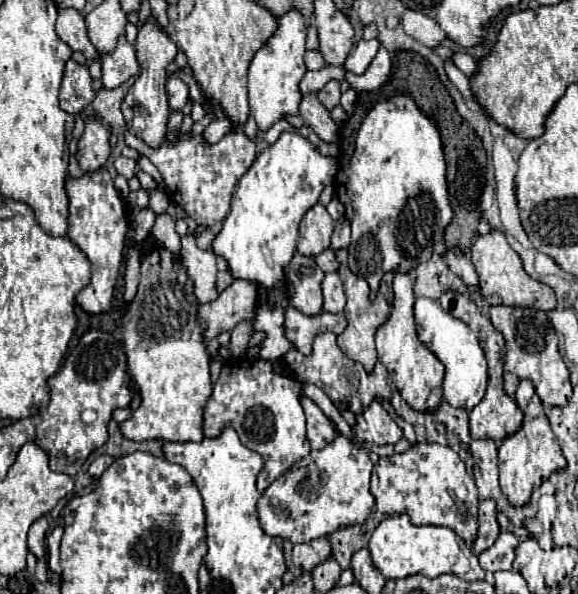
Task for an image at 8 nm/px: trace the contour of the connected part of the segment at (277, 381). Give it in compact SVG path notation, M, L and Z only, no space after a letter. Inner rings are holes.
M230 359L224 363L214 383L212 395L204 407L204 435L218 437L218 433L230 425L248 449L262 455L264 467L258 473L258 491L264 491L310 453L300 395L300 383L272 373L272 363L264 359Z

